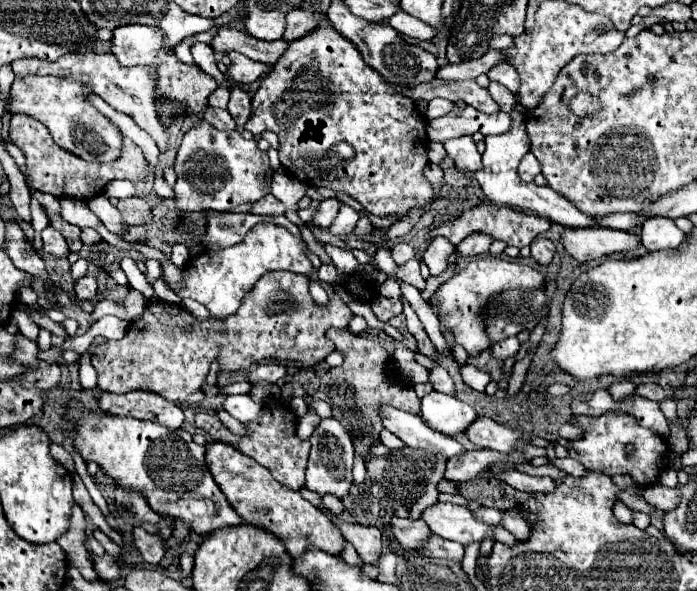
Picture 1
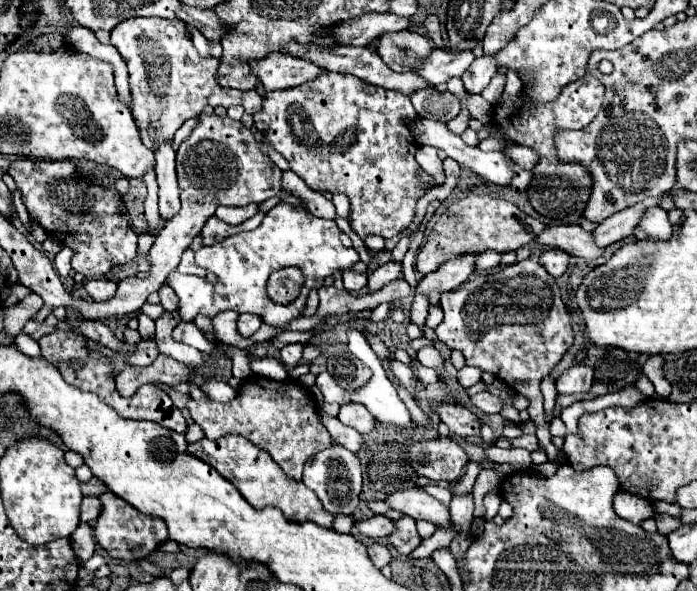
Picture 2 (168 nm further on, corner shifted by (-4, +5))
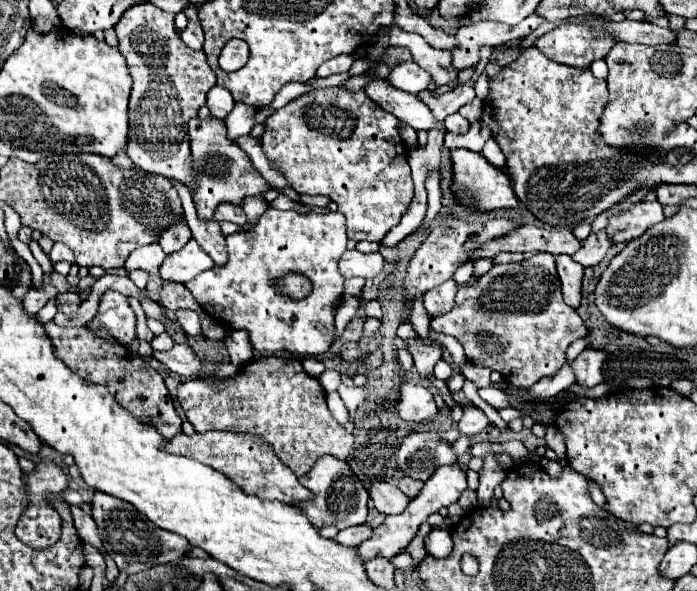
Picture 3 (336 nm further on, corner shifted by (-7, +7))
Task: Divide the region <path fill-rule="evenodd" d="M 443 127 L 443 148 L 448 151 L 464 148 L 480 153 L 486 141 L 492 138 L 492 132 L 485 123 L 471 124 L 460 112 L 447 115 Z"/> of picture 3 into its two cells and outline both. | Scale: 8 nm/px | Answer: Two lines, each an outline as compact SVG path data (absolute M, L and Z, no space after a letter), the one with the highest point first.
M457 112L446 116L443 127L444 131L463 135L470 130L471 123L468 122L467 119L464 119L464 117L460 115L460 112Z
M482 121L471 124L470 130L463 135L444 131L443 148L448 151L452 149L468 149L480 153L486 145L486 141L492 138L492 132Z

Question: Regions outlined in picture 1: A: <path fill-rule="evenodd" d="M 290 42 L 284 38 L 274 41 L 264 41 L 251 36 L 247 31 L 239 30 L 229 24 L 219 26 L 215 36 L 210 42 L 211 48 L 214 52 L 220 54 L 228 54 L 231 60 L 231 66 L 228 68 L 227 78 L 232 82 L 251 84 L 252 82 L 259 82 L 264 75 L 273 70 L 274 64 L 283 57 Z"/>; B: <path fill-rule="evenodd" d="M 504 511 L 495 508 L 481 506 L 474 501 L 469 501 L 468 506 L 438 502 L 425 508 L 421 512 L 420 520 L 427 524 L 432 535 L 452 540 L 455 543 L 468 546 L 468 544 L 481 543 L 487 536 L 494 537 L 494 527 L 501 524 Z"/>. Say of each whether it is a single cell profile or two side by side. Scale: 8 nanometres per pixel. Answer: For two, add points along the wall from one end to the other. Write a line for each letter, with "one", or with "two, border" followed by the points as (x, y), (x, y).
A: two, border (227, 53), (232, 50), (238, 51), (250, 59), (268, 62), (273, 65)
B: two, border (468, 506), (468, 509), (476, 518), (493, 527)

